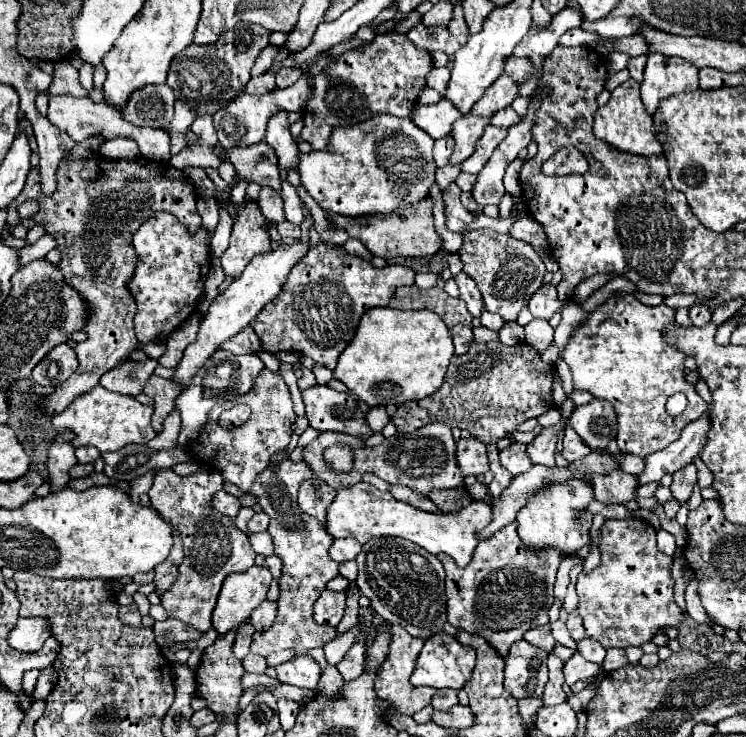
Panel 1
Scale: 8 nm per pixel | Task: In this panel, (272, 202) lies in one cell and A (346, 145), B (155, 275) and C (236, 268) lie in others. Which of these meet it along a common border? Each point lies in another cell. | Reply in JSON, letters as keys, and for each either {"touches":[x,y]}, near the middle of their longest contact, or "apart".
{"A":"apart","B":"apart","C":{"touches":[261,211]}}

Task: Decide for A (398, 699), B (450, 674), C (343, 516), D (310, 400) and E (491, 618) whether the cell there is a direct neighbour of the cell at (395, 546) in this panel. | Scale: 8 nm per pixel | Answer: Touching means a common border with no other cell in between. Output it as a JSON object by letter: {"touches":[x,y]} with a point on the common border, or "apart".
{"A":{"touches":[407,631]},"B":{"touches":[432,634]},"C":{"touches":[404,539]},"D":"apart","E":{"touches":[444,585]}}

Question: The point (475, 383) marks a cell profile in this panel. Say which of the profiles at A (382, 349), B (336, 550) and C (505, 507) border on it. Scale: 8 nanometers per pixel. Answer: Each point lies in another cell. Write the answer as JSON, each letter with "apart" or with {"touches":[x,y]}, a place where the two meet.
{"A":{"touches":[435,391]},"B":"apart","C":{"touches":[502,490]}}

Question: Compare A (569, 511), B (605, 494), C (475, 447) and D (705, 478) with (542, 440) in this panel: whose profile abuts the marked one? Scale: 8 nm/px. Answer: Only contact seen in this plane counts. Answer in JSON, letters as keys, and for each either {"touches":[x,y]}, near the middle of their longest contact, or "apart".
{"A":"apart","B":"apart","C":"apart","D":"apart"}

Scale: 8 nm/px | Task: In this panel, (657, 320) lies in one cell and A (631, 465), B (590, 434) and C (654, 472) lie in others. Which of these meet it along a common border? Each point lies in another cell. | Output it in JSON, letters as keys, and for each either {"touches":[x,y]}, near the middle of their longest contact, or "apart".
{"A":{"touches":[632,454]},"B":{"touches":[614,411]},"C":{"touches":[678,438]}}

